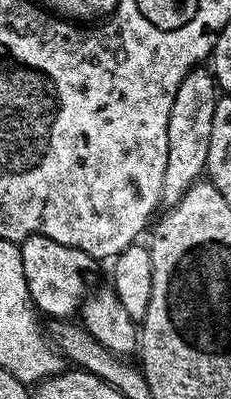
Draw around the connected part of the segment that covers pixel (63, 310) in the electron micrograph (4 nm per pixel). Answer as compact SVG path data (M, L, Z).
M42 235L27 237L19 246L23 257L23 277L27 277L29 298L32 299L34 308L42 316L50 315L48 318L53 321L65 321L76 316L85 296L98 286L98 260L79 249L59 245L51 241L51 237Z

